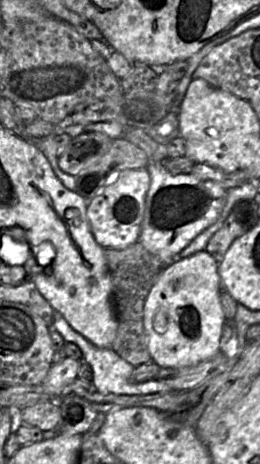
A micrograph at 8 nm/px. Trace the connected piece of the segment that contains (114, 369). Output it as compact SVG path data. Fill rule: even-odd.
M55 311L54 320L51 328L57 330L66 342L76 344L81 352L82 357L92 367L93 377L92 382L97 388L97 392L102 394L118 394L118 395L145 395L160 392L173 391L167 384L157 381L148 380L144 382L132 382L131 374L134 370L134 366L121 358L111 348L100 348L91 343L88 339L75 331L68 322Z

